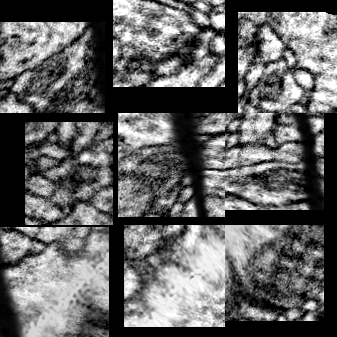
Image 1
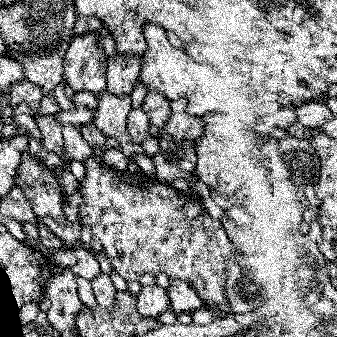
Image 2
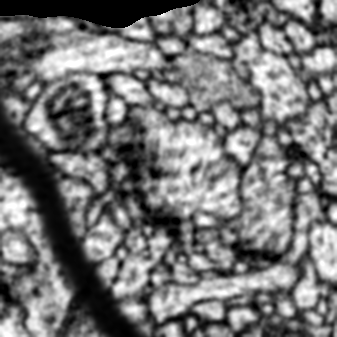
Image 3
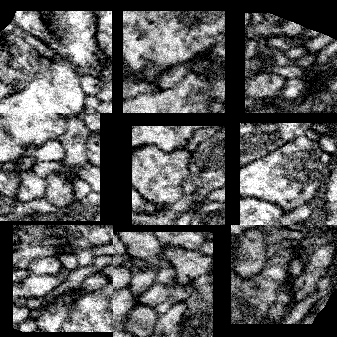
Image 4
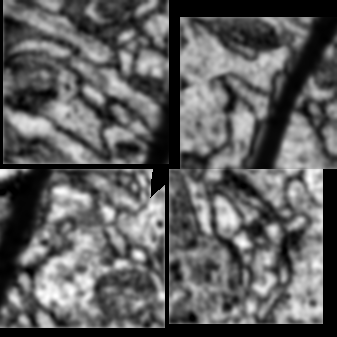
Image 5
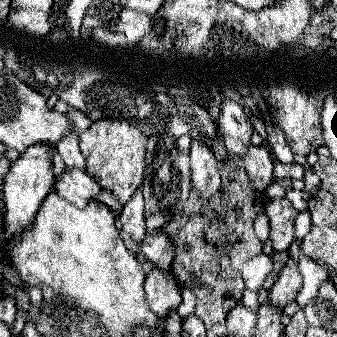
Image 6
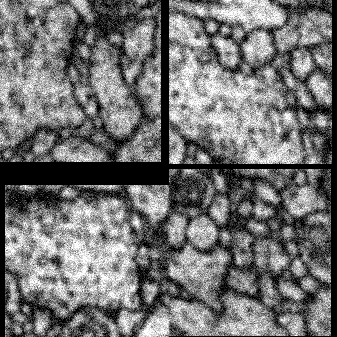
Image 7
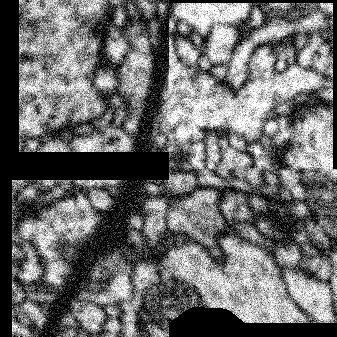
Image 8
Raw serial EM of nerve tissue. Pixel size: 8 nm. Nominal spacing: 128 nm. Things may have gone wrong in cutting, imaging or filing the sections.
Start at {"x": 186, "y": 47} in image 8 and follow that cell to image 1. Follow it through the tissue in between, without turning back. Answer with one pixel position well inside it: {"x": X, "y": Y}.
{"x": 250, "y": 154}

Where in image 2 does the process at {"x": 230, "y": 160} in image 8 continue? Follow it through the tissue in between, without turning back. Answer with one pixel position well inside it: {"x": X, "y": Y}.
{"x": 92, "y": 135}

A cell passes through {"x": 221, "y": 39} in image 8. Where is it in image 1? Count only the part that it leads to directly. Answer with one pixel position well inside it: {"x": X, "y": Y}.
{"x": 257, "y": 123}

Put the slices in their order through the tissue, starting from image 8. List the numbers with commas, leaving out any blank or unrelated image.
8, 7, 2, 3, 1, 4, 5, 6

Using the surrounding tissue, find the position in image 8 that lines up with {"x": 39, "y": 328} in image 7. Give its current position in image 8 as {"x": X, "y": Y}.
{"x": 35, "y": 319}

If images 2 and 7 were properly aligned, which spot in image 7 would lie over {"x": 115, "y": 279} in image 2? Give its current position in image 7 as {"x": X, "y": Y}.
{"x": 283, "y": 70}

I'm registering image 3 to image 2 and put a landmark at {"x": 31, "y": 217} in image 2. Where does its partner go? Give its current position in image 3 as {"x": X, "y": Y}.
{"x": 291, "y": 195}

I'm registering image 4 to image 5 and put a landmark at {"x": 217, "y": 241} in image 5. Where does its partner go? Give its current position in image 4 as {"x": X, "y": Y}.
{"x": 25, "y": 249}

